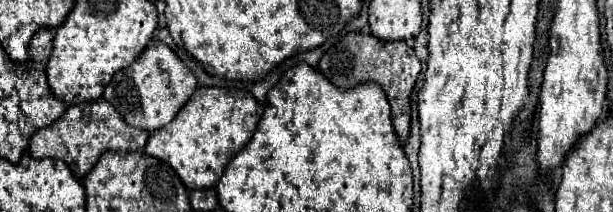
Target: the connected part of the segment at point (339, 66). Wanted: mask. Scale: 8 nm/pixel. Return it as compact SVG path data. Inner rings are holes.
M348 33L338 45L328 49L320 59L322 75L340 89L350 89L364 81L376 81L386 91L386 97L392 105L392 125L396 133L406 139L410 133L410 93L420 73L420 61L412 47L404 41L380 41L374 35L366 33Z

